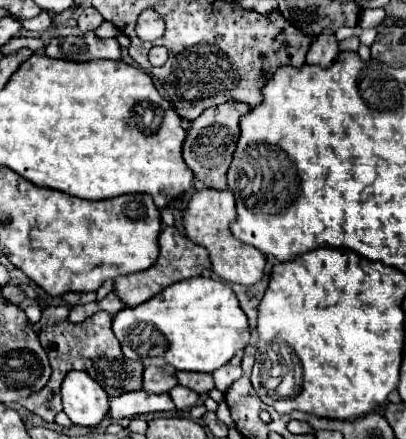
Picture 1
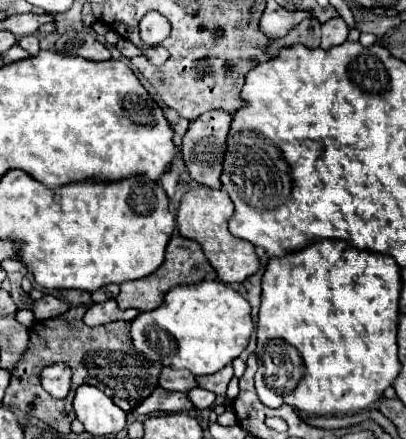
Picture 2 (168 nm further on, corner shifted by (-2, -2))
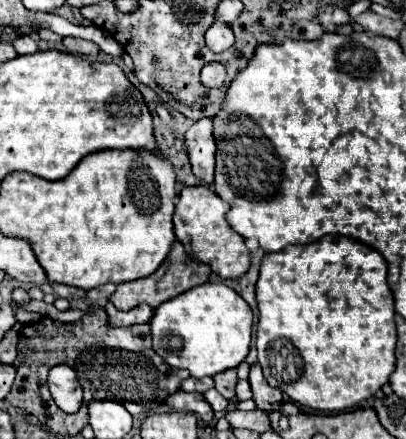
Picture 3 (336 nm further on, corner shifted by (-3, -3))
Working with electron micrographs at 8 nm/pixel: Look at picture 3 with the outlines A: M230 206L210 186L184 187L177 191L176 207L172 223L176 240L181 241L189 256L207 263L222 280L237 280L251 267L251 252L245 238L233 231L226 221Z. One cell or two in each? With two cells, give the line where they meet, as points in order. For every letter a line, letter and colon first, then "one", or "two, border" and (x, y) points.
A: one

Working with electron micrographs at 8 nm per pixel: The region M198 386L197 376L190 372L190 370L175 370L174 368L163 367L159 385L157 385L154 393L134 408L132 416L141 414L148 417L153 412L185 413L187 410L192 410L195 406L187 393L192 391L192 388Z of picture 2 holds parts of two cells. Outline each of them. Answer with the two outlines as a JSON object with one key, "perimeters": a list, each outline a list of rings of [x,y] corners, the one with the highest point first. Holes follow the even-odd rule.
{"perimeters":[[[[163,367],[159,385],[165,390],[189,392],[192,388],[199,386],[197,376],[190,370],[175,370],[174,368]]],[[[157,385],[154,393],[132,411],[132,416],[147,416],[153,412],[185,413],[194,408],[193,402],[187,392],[165,390]]]]}

